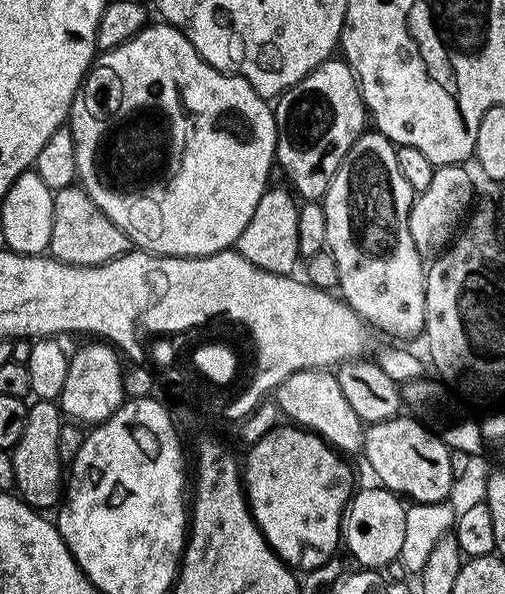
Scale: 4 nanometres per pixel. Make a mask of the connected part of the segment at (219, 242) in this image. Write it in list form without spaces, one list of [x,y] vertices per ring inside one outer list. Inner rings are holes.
[[[149,24],[118,48],[103,51],[84,78],[70,115],[76,177],[90,200],[114,220],[133,247],[159,254],[161,258],[205,258],[235,247],[242,228],[250,224],[250,216],[258,208],[258,200],[269,189],[268,173],[272,166],[274,170],[276,157],[276,115],[273,107],[250,88],[245,78],[214,69],[202,60],[183,32],[167,24],[159,25]],[[151,106],[161,110],[157,111],[166,123],[166,134],[172,137],[168,146],[170,176],[154,190],[133,197],[113,195],[95,176],[93,164],[98,145],[105,141],[111,126],[119,127],[136,110],[148,110]]]

